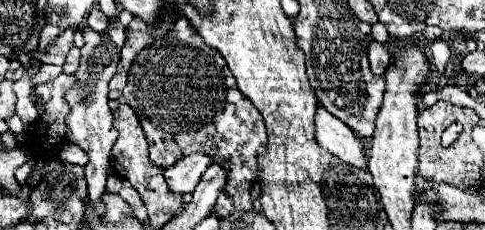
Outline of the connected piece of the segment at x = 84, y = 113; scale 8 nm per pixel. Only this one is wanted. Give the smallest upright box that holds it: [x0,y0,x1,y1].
[67,22,125,214]

